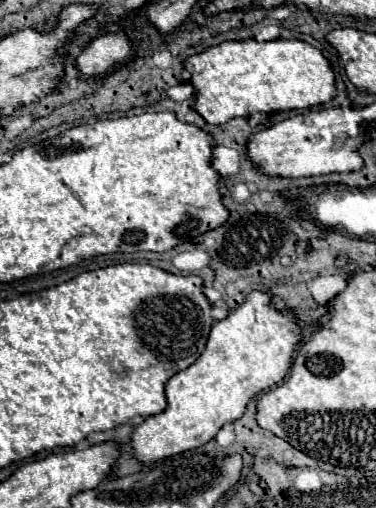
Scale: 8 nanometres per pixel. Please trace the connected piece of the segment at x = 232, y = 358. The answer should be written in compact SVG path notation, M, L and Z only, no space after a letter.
M249 293L241 307L213 325L201 357L167 381L167 409L159 415L147 417L133 429L133 459L143 465L153 465L209 443L223 425L241 419L251 397L277 385L287 375L299 341L301 331L291 313L281 315L273 311L267 293Z

